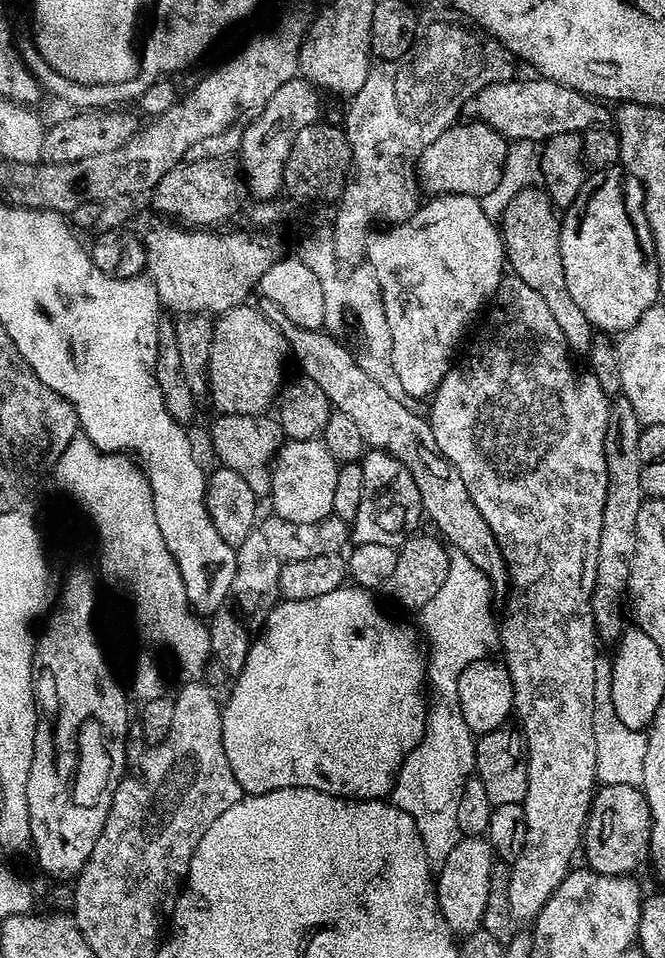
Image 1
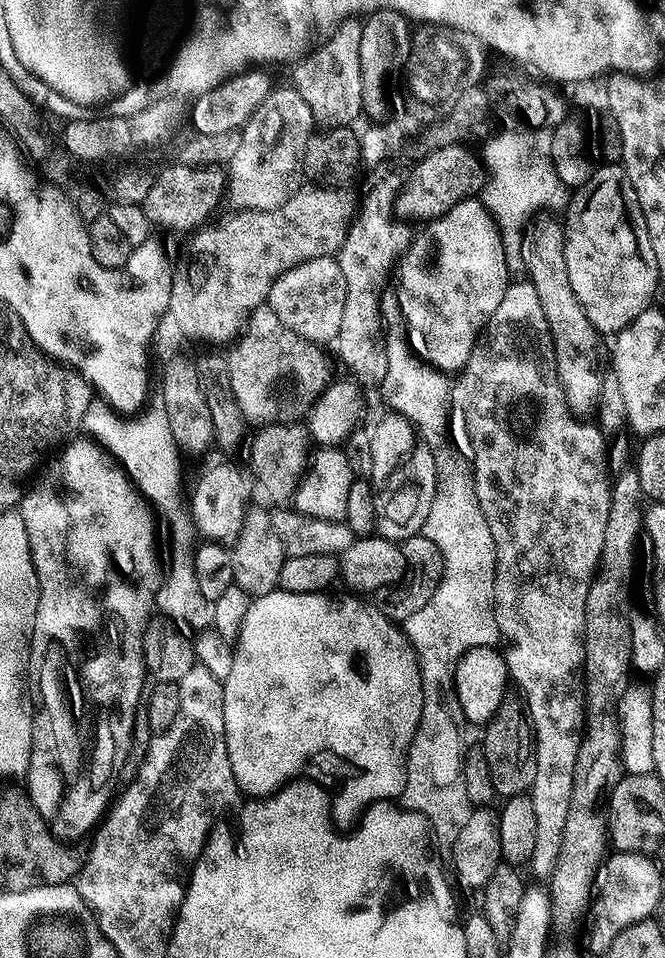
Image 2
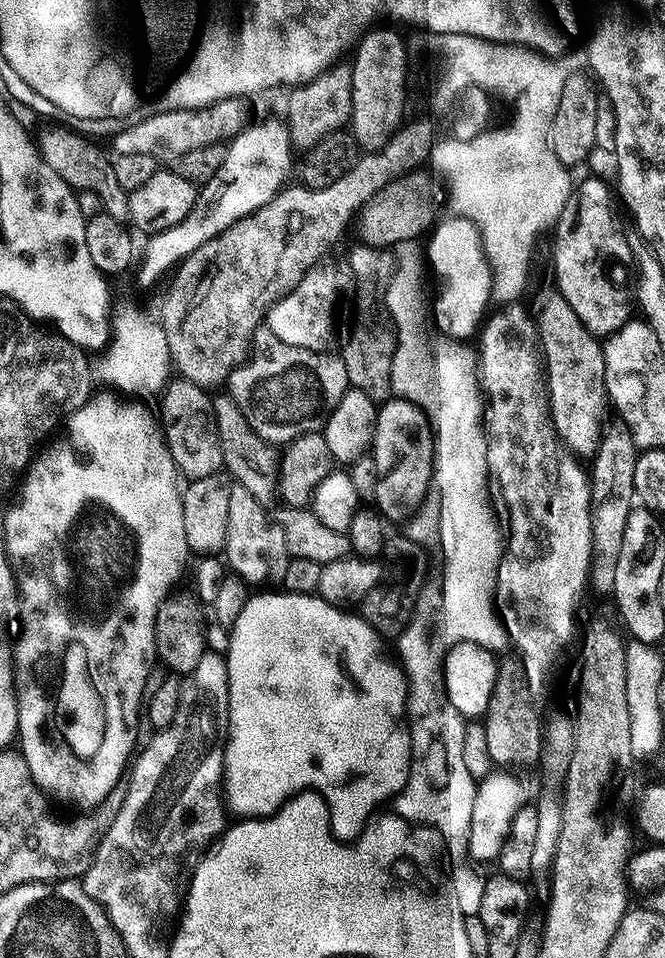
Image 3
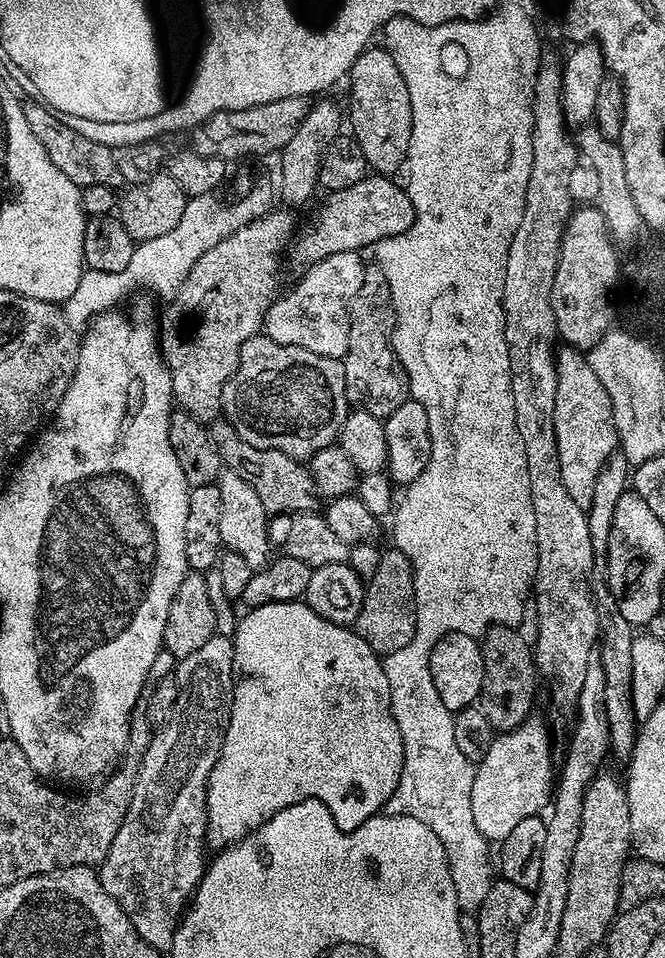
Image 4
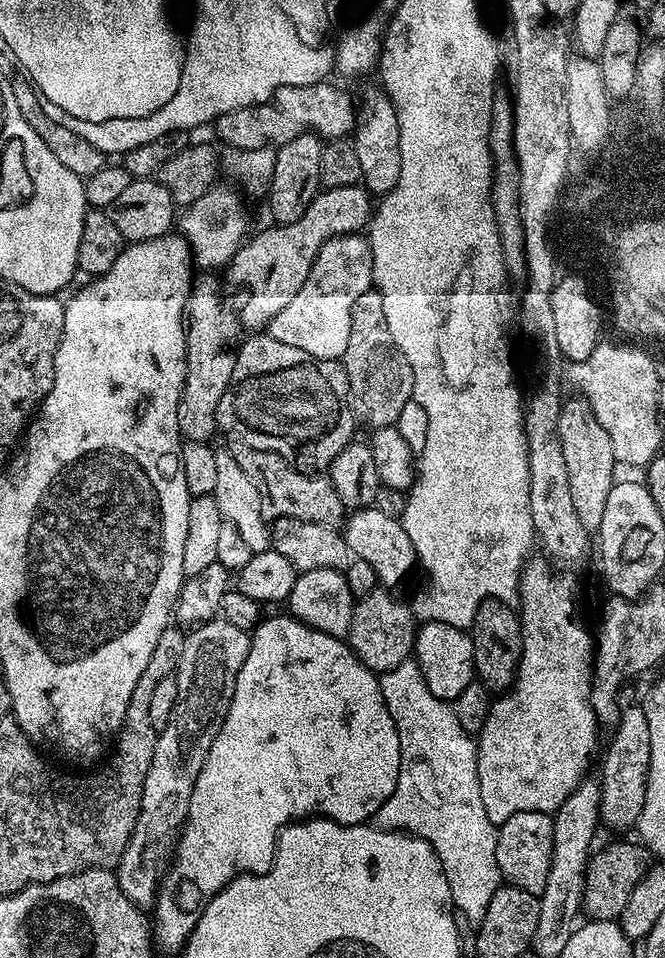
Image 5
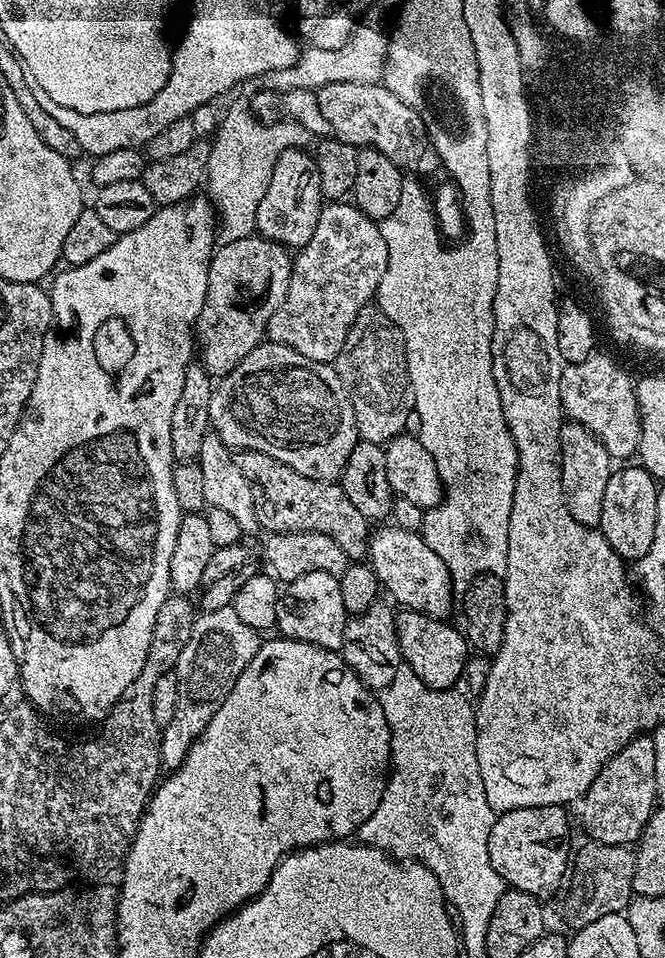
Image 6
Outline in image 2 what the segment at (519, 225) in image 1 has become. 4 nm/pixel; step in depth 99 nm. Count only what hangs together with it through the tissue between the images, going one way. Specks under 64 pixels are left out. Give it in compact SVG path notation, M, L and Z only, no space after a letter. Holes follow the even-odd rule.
M536 218L524 229L521 254L527 283L534 286L538 302L542 302L542 314L548 327L550 360L554 365L554 375L559 392L564 396L573 417L584 418L588 411L597 407L600 398L600 360L596 357L596 327L586 318L574 290L570 290L570 280L566 278L564 258L564 229L561 221Z

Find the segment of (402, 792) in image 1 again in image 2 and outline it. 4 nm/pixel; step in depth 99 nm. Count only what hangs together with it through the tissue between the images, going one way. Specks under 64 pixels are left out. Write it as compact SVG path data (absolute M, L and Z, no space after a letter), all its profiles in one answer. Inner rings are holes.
M389 335L386 340L386 347L388 349L388 353L386 354L386 374L384 375L384 381L380 383L378 386L378 392L381 392L384 395L384 400L386 403L392 407L391 411L393 413L399 414L401 417L407 419L408 423L415 426L418 429L419 435L421 437L424 436L428 441L426 441L427 447L431 449L436 457L436 493L434 494L434 502L430 506L430 514L426 514L426 522L424 523L424 531L422 535L426 538L430 538L430 542L434 542L438 546L438 550L442 554L442 558L444 559L444 563L442 565L442 575L439 577L440 585L437 586L436 589L433 590L432 596L430 595L425 599L424 605L420 607L413 616L407 617L403 621L402 631L404 635L407 637L408 643L412 652L415 653L415 663L419 668L420 682L421 682L421 690L423 692L423 704L421 706L421 714L420 720L417 722L416 733L412 736L412 744L408 747L408 781L406 782L406 786L404 787L404 795L402 797L403 807L407 808L409 812L417 812L418 814L422 814L427 818L429 825L434 833L435 839L437 841L440 840L444 843L444 846L451 846L452 843L458 838L458 834L462 830L462 826L466 826L466 822L468 821L468 814L470 811L470 803L466 794L466 786L464 785L463 780L461 779L461 772L464 766L465 757L462 755L462 748L460 750L460 728L456 725L456 720L452 717L452 712L447 708L444 703L447 700L450 700L450 697L453 695L454 689L452 686L452 676L456 672L456 663L468 653L471 648L490 648L496 645L499 645L498 642L501 643L502 637L499 632L498 622L495 621L495 610L493 608L493 600L495 598L495 568L496 568L496 554L495 554L495 544L494 538L490 534L490 526L486 522L486 518L482 514L482 510L480 509L480 503L478 502L478 498L476 497L476 485L472 483L472 474L467 463L459 464L458 461L452 457L452 452L448 448L444 448L444 436L443 432L447 430L448 424L448 408L450 412L450 380L445 373L441 372L439 368L433 368L432 365L424 363L423 360L420 359L419 356L416 355L415 352L412 351L409 341L407 339L404 340L400 336L392 336Z

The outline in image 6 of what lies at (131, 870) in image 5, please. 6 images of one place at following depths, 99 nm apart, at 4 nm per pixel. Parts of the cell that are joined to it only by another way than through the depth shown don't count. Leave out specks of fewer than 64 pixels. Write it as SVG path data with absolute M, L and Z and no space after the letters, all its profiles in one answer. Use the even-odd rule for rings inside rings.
M232 606L197 615L190 642L186 642L174 669L178 678L178 706L174 706L174 718L163 725L160 734L160 762L165 769L180 767L192 743L210 726L210 718L218 714L218 706L226 702L226 694L234 690L234 682L238 682L250 658L258 654L261 643L261 633L242 622Z

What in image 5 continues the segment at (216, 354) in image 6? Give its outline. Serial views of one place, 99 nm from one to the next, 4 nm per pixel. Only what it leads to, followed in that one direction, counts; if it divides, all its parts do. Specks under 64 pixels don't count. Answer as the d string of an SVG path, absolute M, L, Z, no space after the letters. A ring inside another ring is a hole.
M360 184L341 188L325 187L317 192L302 218L289 224L264 228L256 237L245 239L226 265L229 282L236 288L248 291L248 297L238 311L239 323L252 328L248 330L267 329L274 314L278 314L278 310L289 304L290 298L294 298L298 290L302 290L302 282L306 282L318 250L322 250L325 242L332 236L350 236L367 229L373 211L373 197Z

